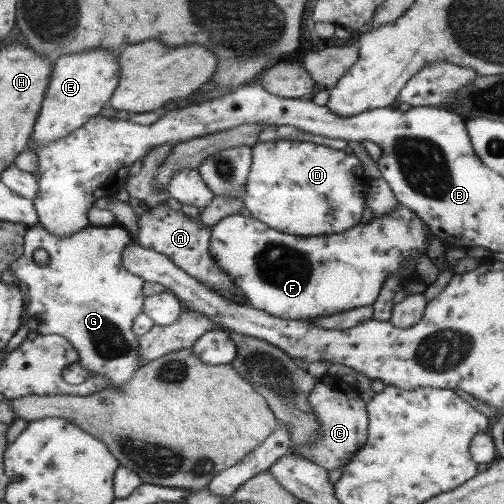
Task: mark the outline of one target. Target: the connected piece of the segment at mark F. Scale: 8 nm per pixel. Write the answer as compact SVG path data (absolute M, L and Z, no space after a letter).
M398 203L397 207L391 212L391 215L382 215L381 217L371 217L368 223L360 222L358 225L349 228L341 233L333 235L318 235L318 236L295 236L290 233L280 232L275 228L270 228L267 224L264 224L261 220L256 220L254 217L246 217L240 214L231 214L225 216L222 220L219 220L211 228L210 240L210 253L214 257L214 261L218 263L218 267L234 281L241 294L247 298L248 303L257 310L266 312L271 316L280 319L292 319L292 320L314 320L318 317L332 316L334 314L342 313L343 311L351 310L352 308L359 308L364 306L374 306L375 301L378 298L379 292L381 291L386 277L390 275L396 275L400 277L400 264L404 259L412 259L416 262L418 257L422 256L422 253L426 251L426 243L428 243L429 236L427 235L428 226L424 224L423 220L414 212L411 211L405 204Z

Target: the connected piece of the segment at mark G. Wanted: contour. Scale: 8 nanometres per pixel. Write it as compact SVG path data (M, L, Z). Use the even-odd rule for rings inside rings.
M38 222L27 228L22 256L6 269L14 273L19 288L25 294L27 308L24 319L30 334L63 336L78 351L78 360L62 370L62 379L68 384L82 384L90 373L98 373L110 379L110 387L116 388L130 381L134 372L139 369L139 337L134 334L132 325L143 310L145 281L122 266L122 253L133 242L130 236L130 232L121 225L93 227L90 224L70 236L54 236ZM38 249L48 253L48 265L40 266L35 263L34 251Z

